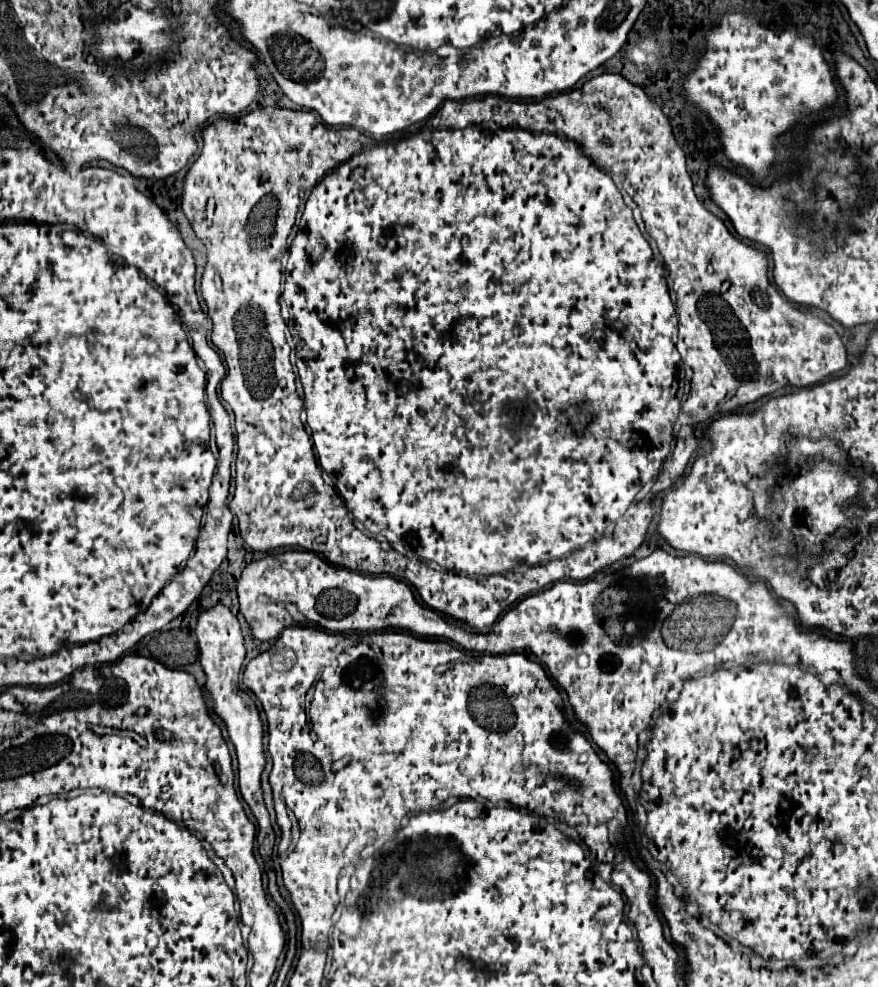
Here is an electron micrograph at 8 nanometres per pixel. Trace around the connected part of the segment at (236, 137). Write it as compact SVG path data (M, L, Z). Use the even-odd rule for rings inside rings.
M601 74L597 78L591 78L587 80L581 90L567 90L567 92L561 92L557 96L547 96L543 98L541 102L517 102L517 100L505 100L505 98L499 98L499 96L487 96L487 98L481 98L481 100L469 100L469 102L451 102L453 106L445 106L445 110L449 114L445 114L445 120L441 124L441 128L435 128L435 130L423 130L419 134L413 134L397 144L373 144L371 138L363 136L361 132L353 130L353 128L331 128L331 126L325 126L323 122L317 122L317 116L313 112L301 112L301 110L285 110L285 108L275 108L275 106L265 106L265 108L257 108L249 114L243 114L239 118L219 118L211 124L207 124L201 132L201 138L203 138L203 150L199 154L199 158L191 164L185 180L183 180L183 196L181 196L181 208L187 216L187 220L191 222L197 238L205 244L207 248L207 264L205 264L205 272L203 272L203 280L201 280L201 294L203 294L203 300L209 308L209 318L213 322L213 330L211 330L211 340L213 344L225 354L225 362L227 362L227 376L221 384L221 396L225 402L229 402L233 414L235 414L235 438L237 438L237 459L235 460L235 466L237 466L237 478L235 478L235 492L233 495L233 500L229 504L231 512L237 516L239 520L239 530L241 530L241 538L245 540L247 546L251 546L253 550L259 550L259 552L271 552L271 550L277 550L277 548L303 548L303 550L309 550L309 552L317 552L317 554L323 554L331 564L337 564L337 566L343 566L343 568L349 568L349 570L355 570L355 572L367 572L367 574L389 574L389 576L395 576L395 578L405 578L405 582L409 582L411 586L417 588L417 592L421 594L423 602L427 606L431 606L433 610L437 612L443 612L443 614L449 614L457 620L465 620L469 622L471 626L475 626L477 630L485 630L489 628L497 618L499 614L511 606L513 602L517 602L519 598L525 598L537 590L543 590L545 586L557 582L557 580L587 580L591 574L611 566L615 560L623 558L623 556L631 556L643 542L645 538L645 532L647 532L647 526L653 518L653 510L651 510L651 498L657 494L667 490L683 472L685 472L685 466L693 454L693 450L697 448L697 440L695 440L695 428L696 425L703 424L706 421L704 420L694 420L692 424L683 424L679 431L674 433L674 426L679 418L679 408L681 404L687 398L685 396L685 380L691 380L691 391L689 391L689 398L687 400L703 400L703 404L697 408L697 414L699 416L707 416L707 414L715 414L711 410L717 410L717 412L731 412L735 410L737 406L743 406L743 404L749 404L749 402L755 402L759 400L761 396L765 394L771 394L783 386L811 386L811 384L817 384L819 380L827 378L829 374L835 374L839 370L843 370L847 366L847 354L845 354L845 346L841 342L841 338L837 336L835 328L831 324L827 324L821 316L815 316L811 314L809 310L797 310L791 306L791 302L787 302L771 284L769 284L769 276L767 276L767 254L765 250L759 250L759 248L753 248L741 240L737 240L729 230L727 226L717 218L713 216L705 206L703 202L695 196L693 192L693 184L691 184L691 178L689 178L689 172L685 168L685 154L683 150L677 146L675 138L673 138L673 132L671 132L671 124L665 114L661 112L661 108L651 102L647 98L647 94L627 82L623 76L619 74ZM605 172L625 172L625 190L633 196L633 200L637 202L639 210L641 210L641 216L643 216L643 222L645 222L645 232L649 235L650 239L657 244L661 256L663 256L664 264L661 264L658 260L653 258L653 252L651 252L651 246L649 242L643 242L643 236L631 216L631 210L625 206L623 198L621 198L621 192L617 190L617 186L613 184L613 180L605 174ZM309 194L307 202L305 202L305 210L303 210L303 218L301 218L301 230L297 232L297 238L293 240L291 248L289 248L289 259L285 267L284 276L285 284L284 290L282 292L282 298L285 300L287 308L289 308L289 316L291 316L291 336L293 336L293 344L295 344L295 352L297 352L297 372L299 372L299 378L301 378L301 384L303 384L303 396L305 396L305 412L307 412L307 424L309 428L313 430L313 442L310 435L307 434L299 414L301 414L304 404L303 400L299 397L297 392L297 386L295 386L295 373L293 371L293 365L290 360L290 354L292 348L287 344L286 332L287 332L287 323L281 316L281 286L282 286L282 273L283 268L281 264L281 256L287 251L287 242L286 238L289 238L289 234L293 229L293 224L295 224L295 216L297 216L297 206L301 206L301 202L305 200L305 196ZM225 266L229 266L229 290L225 290ZM677 316L679 316L679 334L687 346L687 354L685 354L685 359L679 360L679 352L675 348L675 340L677 340ZM313 444L315 444L315 450L317 450L317 456L319 456L319 464L321 468L333 478L335 482L335 488L333 486L327 486L321 478L321 468L317 466L317 458L313 454ZM649 480L654 480L655 488L650 492L646 498L634 504L633 498L637 496L637 492L641 490L641 484L649 482ZM353 516L357 520L361 520L365 524L365 528L369 528L373 534L383 534L387 538L387 542L379 542L375 538L369 538L365 536L361 530L355 528L353 524Z

